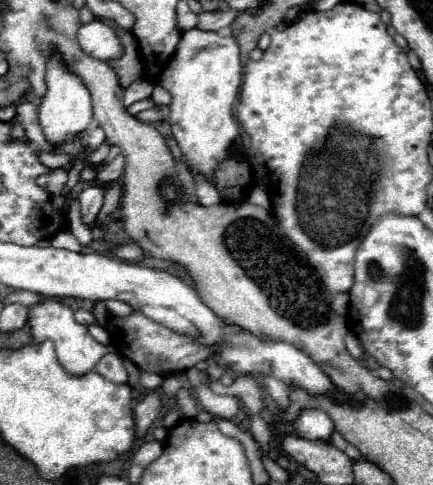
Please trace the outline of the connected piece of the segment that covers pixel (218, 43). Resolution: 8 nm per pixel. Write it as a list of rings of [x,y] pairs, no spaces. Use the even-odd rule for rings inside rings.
[[[198,28],[182,32],[176,52],[172,54],[164,72],[160,74],[158,84],[172,94],[170,116],[168,116],[172,138],[180,146],[186,164],[194,168],[202,178],[210,178],[216,172],[216,168],[228,158],[232,142],[238,138],[240,128],[232,116],[232,104],[236,102],[240,80],[242,80],[242,66],[240,66],[240,50],[236,40],[228,36],[220,36],[218,32],[202,32]]]

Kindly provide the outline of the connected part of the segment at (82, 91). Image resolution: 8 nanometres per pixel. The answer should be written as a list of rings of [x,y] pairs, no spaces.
[[[58,54],[48,56],[46,84],[48,84],[48,92],[46,92],[46,96],[44,96],[44,100],[42,100],[40,108],[38,108],[38,118],[40,118],[40,124],[42,124],[42,132],[44,132],[46,140],[52,146],[68,144],[68,142],[76,140],[92,124],[90,92],[88,92],[88,88],[84,88],[84,84],[80,82],[78,76],[74,76],[72,72],[66,70],[66,66],[60,60]]]

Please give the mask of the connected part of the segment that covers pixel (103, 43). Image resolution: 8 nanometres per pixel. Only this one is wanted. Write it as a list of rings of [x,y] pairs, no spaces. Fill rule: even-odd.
[[[92,20],[90,24],[80,26],[78,42],[80,42],[82,50],[96,60],[112,62],[124,54],[124,46],[120,44],[114,30],[98,20]]]

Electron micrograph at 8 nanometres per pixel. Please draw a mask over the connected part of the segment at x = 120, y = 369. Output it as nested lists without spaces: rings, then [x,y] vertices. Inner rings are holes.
[[[106,354],[94,368],[98,374],[102,374],[106,380],[116,384],[128,382],[128,372],[124,368],[124,360],[118,354]]]

